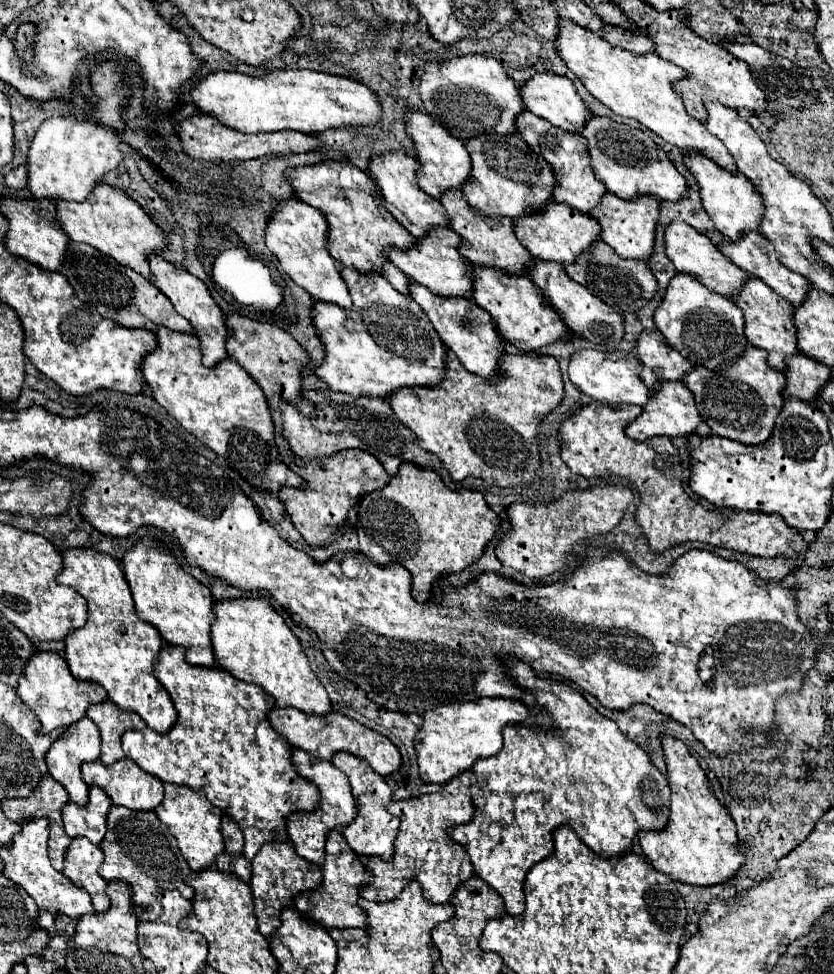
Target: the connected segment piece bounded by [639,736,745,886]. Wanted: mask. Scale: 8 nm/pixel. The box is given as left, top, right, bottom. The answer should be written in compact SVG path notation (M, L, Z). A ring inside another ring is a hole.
M661 736L663 742L663 750L667 756L667 768L669 768L669 786L673 790L671 794L671 814L669 814L669 824L665 826L663 832L641 832L639 842L643 848L645 858L651 862L651 866L659 872L669 874L675 882L681 884L689 884L689 886L715 886L715 884L723 884L729 882L733 876L737 876L737 872L741 870L743 862L745 862L745 848L741 846L739 838L737 838L737 826L733 822L733 818L729 816L729 812L719 804L719 800L713 794L713 786L709 782L709 778L705 776L703 768L699 766L699 762L691 756L691 752L687 750L687 746L671 736Z

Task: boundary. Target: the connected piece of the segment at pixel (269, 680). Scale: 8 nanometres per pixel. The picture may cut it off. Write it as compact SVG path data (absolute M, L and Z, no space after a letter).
M239 598L215 602L211 640L219 666L235 678L263 688L275 698L277 708L293 706L315 716L329 716L333 712L329 694L311 670L299 638L267 600Z

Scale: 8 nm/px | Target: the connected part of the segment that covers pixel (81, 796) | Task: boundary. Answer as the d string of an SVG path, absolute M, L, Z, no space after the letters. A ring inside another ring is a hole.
M83 718L81 722L75 722L73 726L69 726L65 730L65 734L59 740L53 742L53 746L49 748L49 752L45 756L47 756L49 774L69 792L69 800L79 804L79 806L87 806L89 786L81 778L81 766L85 762L95 762L101 756L101 736L99 736L97 726L89 718Z

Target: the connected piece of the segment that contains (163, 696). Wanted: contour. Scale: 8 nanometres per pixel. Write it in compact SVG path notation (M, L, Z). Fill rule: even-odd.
M71 548L71 550L63 550L61 554L63 554L63 570L57 576L57 582L75 588L87 600L87 608L89 608L87 624L79 630L73 630L69 638L65 638L65 654L67 654L65 660L69 664L69 670L73 672L77 680L97 682L99 686L103 686L109 694L109 700L115 702L119 710L139 714L147 722L149 728L153 728L159 734L165 734L177 722L177 712L171 698L167 696L167 690L161 686L161 682L153 674L159 652L163 650L163 638L159 630L135 614L129 584L123 576L121 566L117 566L113 558L109 558L107 554L95 552L91 548L89 550Z

